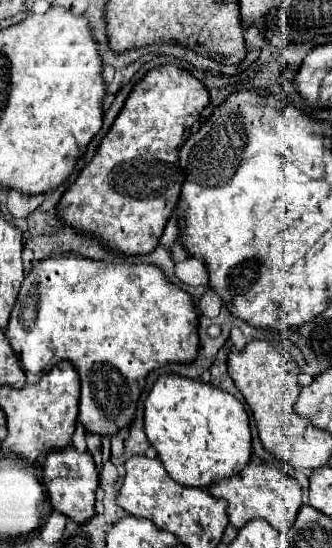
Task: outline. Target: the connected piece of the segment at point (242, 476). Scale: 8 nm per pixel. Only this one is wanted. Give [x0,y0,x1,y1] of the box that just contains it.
[208,462,302,532]

